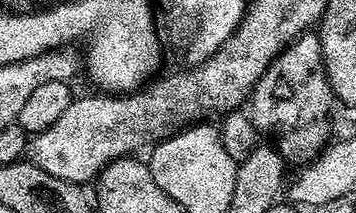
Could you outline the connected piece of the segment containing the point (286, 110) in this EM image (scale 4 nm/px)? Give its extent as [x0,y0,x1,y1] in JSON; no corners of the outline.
[248,32,336,168]

